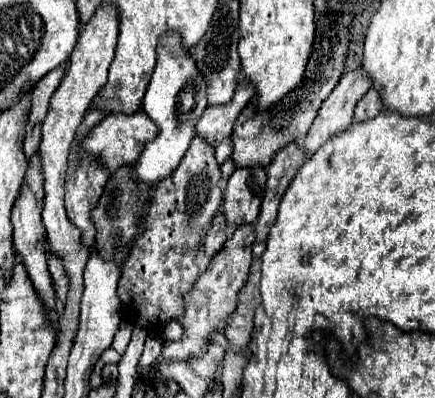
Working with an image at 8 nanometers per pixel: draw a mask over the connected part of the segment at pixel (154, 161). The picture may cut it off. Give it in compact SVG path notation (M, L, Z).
M168 33L160 41L158 63L156 63L152 81L148 85L146 97L142 101L142 111L156 123L158 137L146 143L138 161L134 163L132 173L136 181L152 187L174 173L184 153L188 151L190 141L194 139L194 125L204 109L206 109L206 83L198 75L196 63L192 61L190 53L182 47L178 35Z

